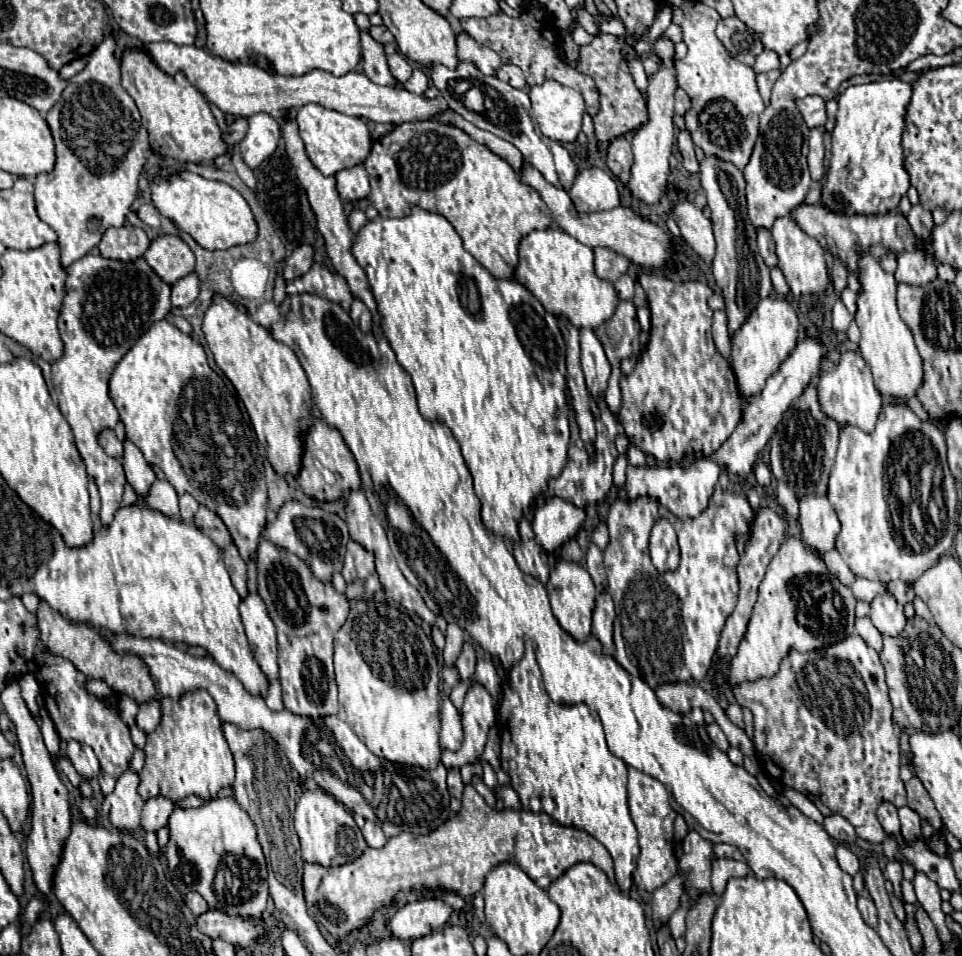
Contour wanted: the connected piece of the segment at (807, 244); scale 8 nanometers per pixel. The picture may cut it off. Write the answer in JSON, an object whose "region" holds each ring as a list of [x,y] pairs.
{"region":[[[783,216],[777,218],[771,226],[771,236],[775,242],[775,252],[779,258],[779,268],[791,288],[793,294],[801,294],[801,296],[821,296],[821,292],[827,290],[829,286],[829,272],[827,272],[827,264],[825,264],[825,250],[819,246],[819,242],[815,242],[811,236],[807,236],[797,222],[791,216]]]}

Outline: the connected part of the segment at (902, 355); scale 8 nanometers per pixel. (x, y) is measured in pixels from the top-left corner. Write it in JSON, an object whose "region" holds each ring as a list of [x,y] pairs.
{"region":[[[871,256],[861,258],[859,270],[861,270],[859,282],[863,286],[863,292],[859,294],[857,300],[859,308],[855,314],[855,322],[861,330],[861,342],[859,342],[861,356],[871,368],[875,388],[883,398],[891,398],[891,400],[913,398],[917,388],[923,384],[923,362],[915,348],[911,330],[897,312],[897,304],[895,304],[897,282],[891,274],[883,272],[881,264]]]}

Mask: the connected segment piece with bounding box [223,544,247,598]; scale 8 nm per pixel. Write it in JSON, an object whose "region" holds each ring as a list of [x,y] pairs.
{"region":[[[233,544],[227,546],[227,550],[223,550],[223,560],[231,574],[233,586],[245,598],[247,596],[247,564],[245,564],[245,560],[241,558],[241,554],[237,552],[237,548]]]}

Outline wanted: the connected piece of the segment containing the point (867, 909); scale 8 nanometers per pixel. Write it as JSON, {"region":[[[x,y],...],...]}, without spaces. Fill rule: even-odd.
{"region":[[[859,896],[859,898],[857,898],[857,908],[861,910],[863,920],[865,920],[871,928],[877,928],[877,908],[875,908],[873,900],[871,900],[871,898],[865,898],[865,896]]]}

